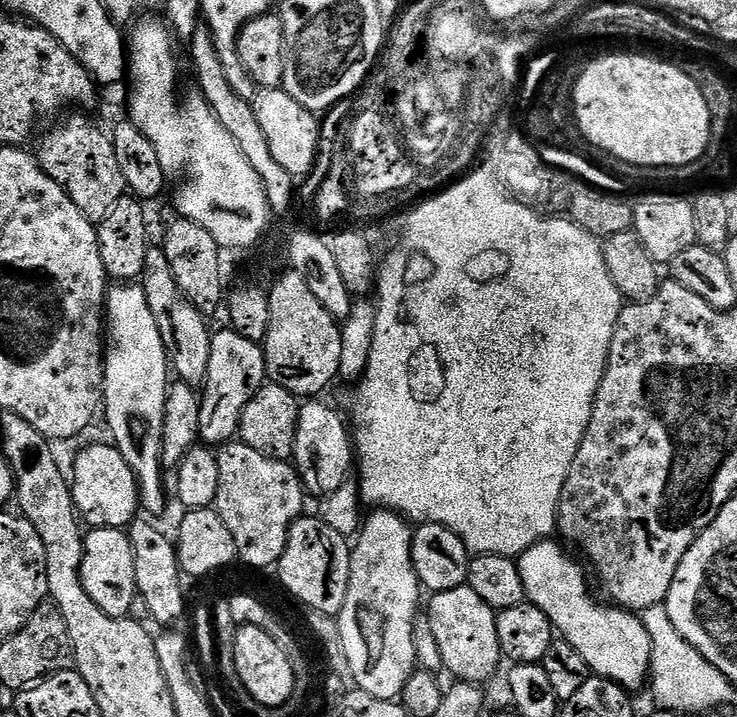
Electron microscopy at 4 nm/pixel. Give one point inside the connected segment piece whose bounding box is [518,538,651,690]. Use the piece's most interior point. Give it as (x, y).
(613, 642)

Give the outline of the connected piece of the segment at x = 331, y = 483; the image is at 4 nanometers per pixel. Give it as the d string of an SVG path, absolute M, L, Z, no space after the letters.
M322 400L305 401L299 410L295 434L293 463L300 476L300 483L312 497L323 498L347 481L348 470L354 462L354 450L347 423Z

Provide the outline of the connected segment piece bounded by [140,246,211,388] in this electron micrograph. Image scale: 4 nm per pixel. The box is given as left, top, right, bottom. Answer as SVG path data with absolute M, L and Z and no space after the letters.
M150 246L146 254L146 263L140 285L146 296L146 302L154 320L158 323L159 334L162 335L164 352L167 354L169 367L179 375L179 381L195 388L203 387L209 366L210 328L207 328L203 313L185 299L178 290L177 283L166 261L165 252L161 247Z

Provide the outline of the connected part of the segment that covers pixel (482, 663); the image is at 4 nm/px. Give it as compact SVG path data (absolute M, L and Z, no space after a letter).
M467 586L437 592L431 599L426 615L438 654L442 654L444 668L452 671L460 682L490 679L496 667L502 664L493 608L486 606L486 602L482 602L482 598L478 598L478 594Z

